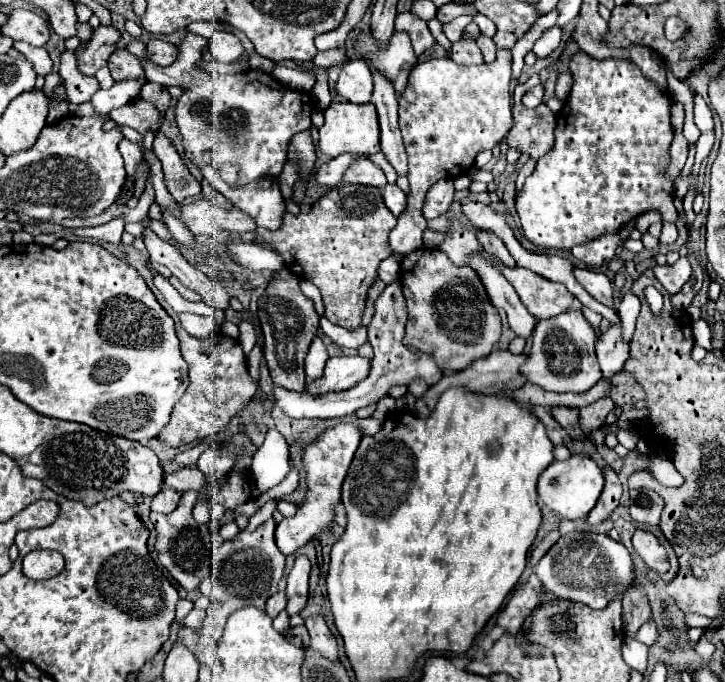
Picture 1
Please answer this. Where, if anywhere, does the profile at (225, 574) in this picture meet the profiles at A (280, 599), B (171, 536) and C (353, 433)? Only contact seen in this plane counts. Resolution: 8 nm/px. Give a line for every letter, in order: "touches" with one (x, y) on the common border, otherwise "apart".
A: touches (268, 598)
B: touches (212, 557)
C: touches (276, 544)

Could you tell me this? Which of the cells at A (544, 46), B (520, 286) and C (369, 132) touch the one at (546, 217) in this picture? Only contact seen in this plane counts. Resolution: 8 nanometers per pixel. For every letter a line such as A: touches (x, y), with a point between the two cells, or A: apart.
A: apart
B: apart
C: apart

